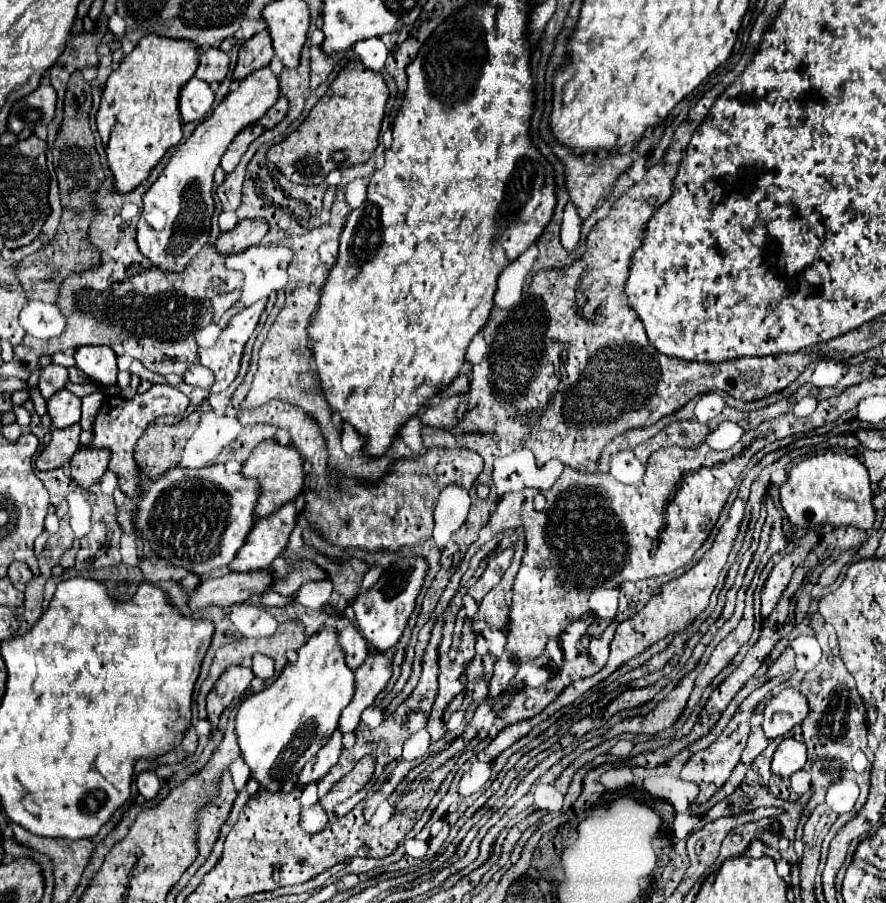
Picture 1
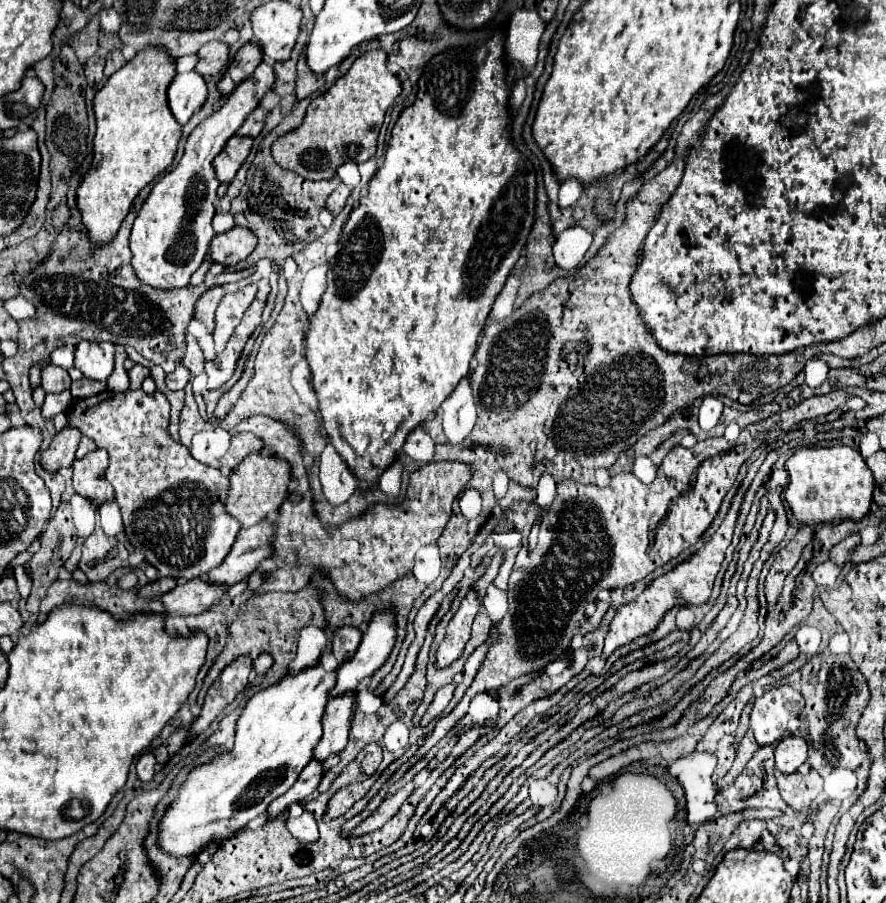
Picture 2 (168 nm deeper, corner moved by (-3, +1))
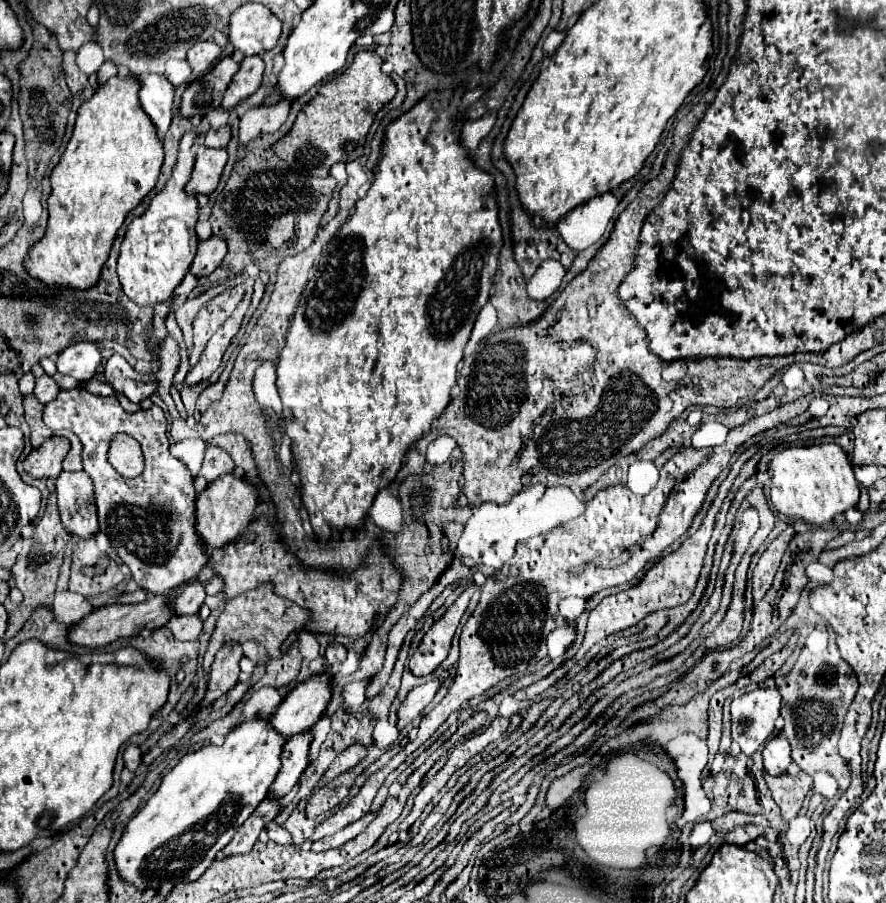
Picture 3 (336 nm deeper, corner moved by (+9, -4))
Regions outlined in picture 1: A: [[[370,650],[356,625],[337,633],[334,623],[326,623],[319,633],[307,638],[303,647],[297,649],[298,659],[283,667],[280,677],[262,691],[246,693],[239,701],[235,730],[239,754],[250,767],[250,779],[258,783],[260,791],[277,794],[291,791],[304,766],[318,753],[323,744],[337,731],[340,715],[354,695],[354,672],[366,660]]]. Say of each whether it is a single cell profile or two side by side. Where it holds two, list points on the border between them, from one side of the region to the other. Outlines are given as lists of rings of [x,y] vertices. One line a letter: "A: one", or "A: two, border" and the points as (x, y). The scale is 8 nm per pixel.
A: two, border (337, 633), (336, 641), (341, 649), (344, 661), (353, 669)

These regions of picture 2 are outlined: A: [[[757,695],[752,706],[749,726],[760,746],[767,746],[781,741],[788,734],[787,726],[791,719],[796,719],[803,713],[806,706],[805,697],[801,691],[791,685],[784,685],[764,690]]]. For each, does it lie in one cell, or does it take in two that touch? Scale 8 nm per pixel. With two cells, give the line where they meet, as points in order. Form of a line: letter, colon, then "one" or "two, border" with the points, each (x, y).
A: one

